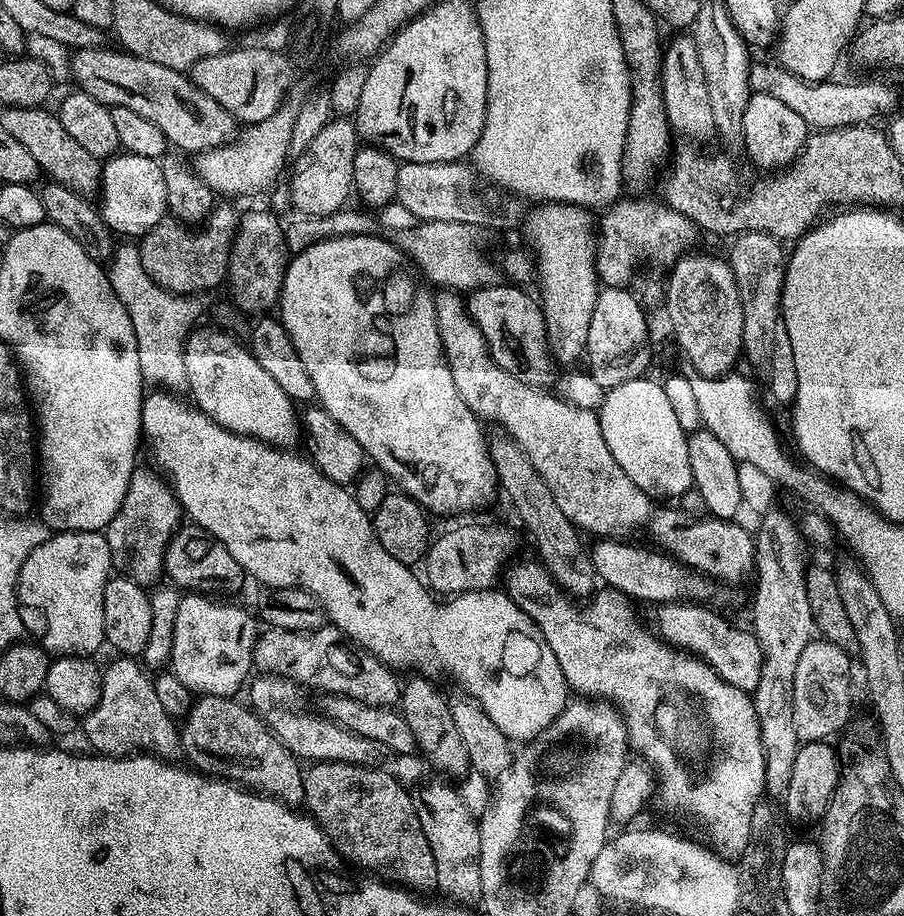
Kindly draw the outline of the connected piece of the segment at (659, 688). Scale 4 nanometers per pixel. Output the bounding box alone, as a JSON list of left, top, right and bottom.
[503,558,765,862]

